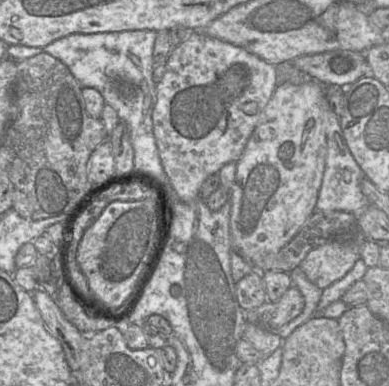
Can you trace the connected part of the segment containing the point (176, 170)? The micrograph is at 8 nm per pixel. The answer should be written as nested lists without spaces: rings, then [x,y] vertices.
[[[193,32],[183,42],[171,50],[165,64],[165,73],[160,82],[156,84],[156,103],[152,112],[152,122],[161,164],[170,186],[181,201],[188,203],[200,197],[201,186],[208,176],[219,172],[225,164],[239,160],[249,138],[254,132],[262,111],[271,99],[277,85],[276,66],[260,59],[244,48],[209,37],[202,32]]]

